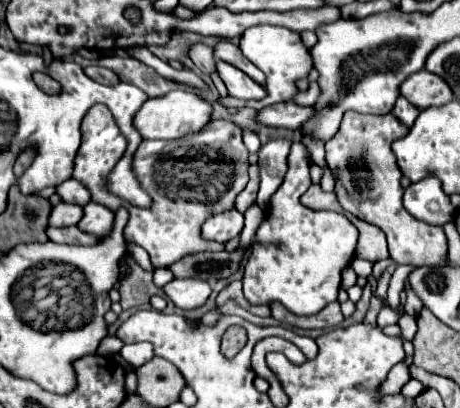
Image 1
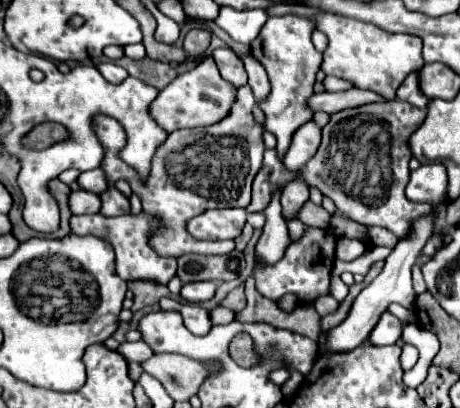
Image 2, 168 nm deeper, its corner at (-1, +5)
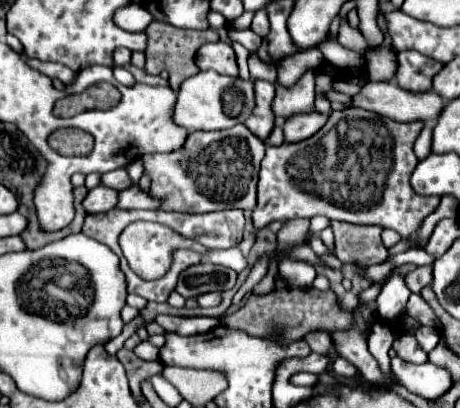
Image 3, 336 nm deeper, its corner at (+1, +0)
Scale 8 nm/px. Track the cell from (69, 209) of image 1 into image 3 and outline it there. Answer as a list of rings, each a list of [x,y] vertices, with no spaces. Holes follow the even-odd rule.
[[[98,185],[92,191],[88,191],[88,195],[82,201],[82,205],[84,205],[86,213],[90,213],[90,215],[104,213],[104,211],[110,211],[116,205],[116,197],[118,197],[118,191]]]

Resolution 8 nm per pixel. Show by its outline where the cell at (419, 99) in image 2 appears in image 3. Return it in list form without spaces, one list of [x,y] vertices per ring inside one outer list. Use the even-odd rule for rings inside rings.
[[[400,51],[396,81],[410,93],[426,93],[430,91],[430,81],[438,69],[442,69],[438,61],[430,61],[430,57],[422,57],[418,51]]]

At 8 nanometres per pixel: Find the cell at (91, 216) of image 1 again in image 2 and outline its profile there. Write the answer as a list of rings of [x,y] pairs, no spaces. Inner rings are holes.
[[[116,186],[108,188],[102,194],[102,210],[104,216],[122,216],[130,212],[130,198],[126,198]]]

